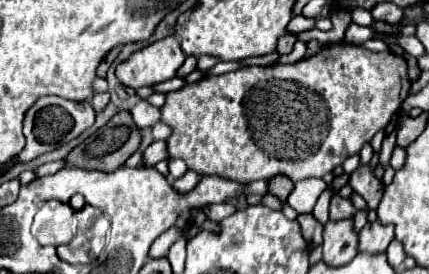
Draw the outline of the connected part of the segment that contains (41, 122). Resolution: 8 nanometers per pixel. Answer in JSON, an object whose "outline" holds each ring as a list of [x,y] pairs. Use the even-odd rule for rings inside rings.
{"outline":[[[95,94],[91,104],[89,102],[73,102],[73,100],[65,100],[59,96],[43,96],[39,98],[25,114],[23,120],[23,136],[27,140],[23,152],[19,154],[17,162],[31,162],[33,158],[47,154],[63,144],[67,144],[69,140],[77,138],[81,132],[85,132],[89,126],[93,126],[95,122],[95,112],[101,112],[105,106],[109,104],[109,94]]]}

